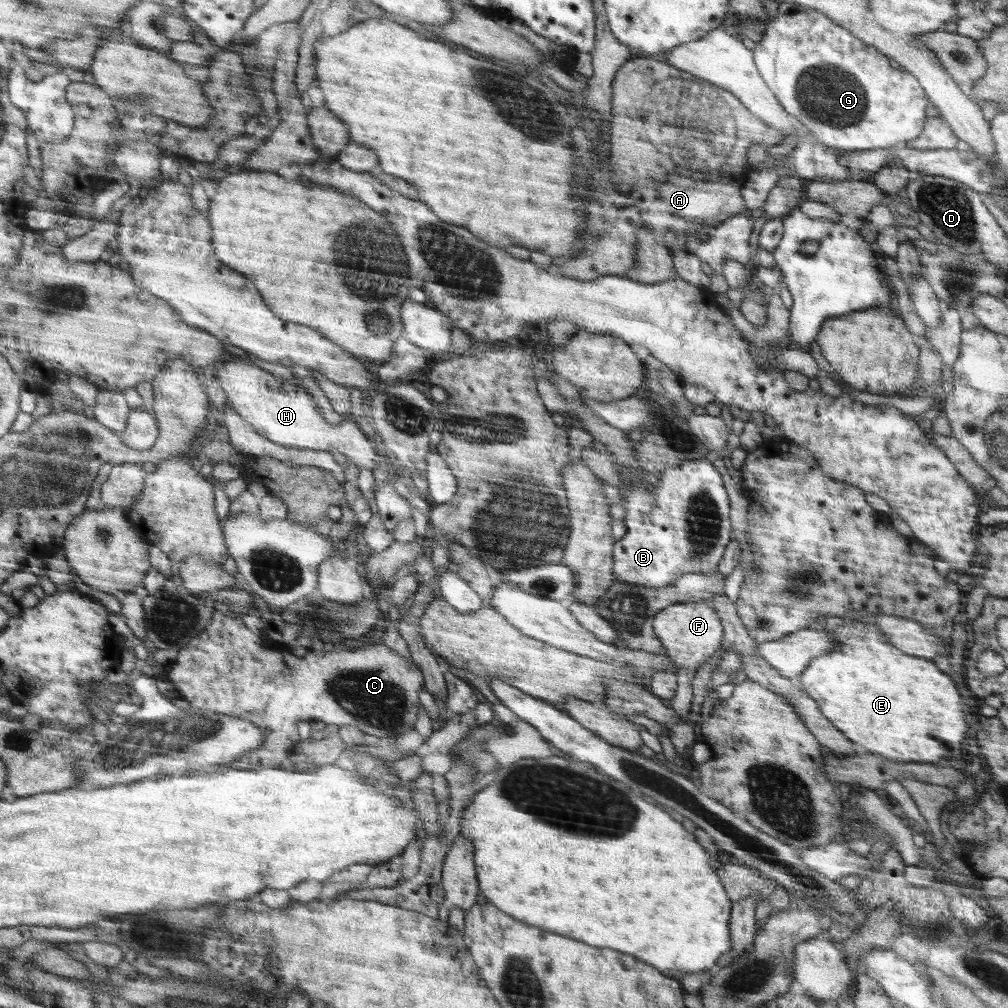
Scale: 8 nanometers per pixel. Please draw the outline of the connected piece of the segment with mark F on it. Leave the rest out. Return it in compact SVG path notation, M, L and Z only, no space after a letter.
M707 602L676 603L654 615L653 631L662 641L667 658L677 669L676 694L667 703L682 719L687 719L690 714L694 698L692 694L694 674L711 658L710 654L714 654L720 648L722 625L717 612L714 612L714 608L710 608Z

